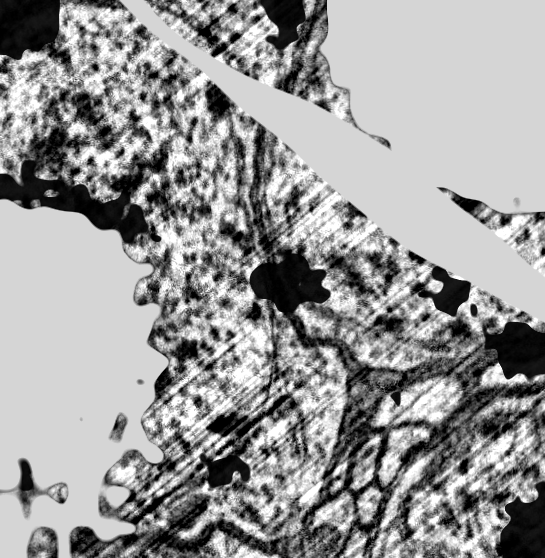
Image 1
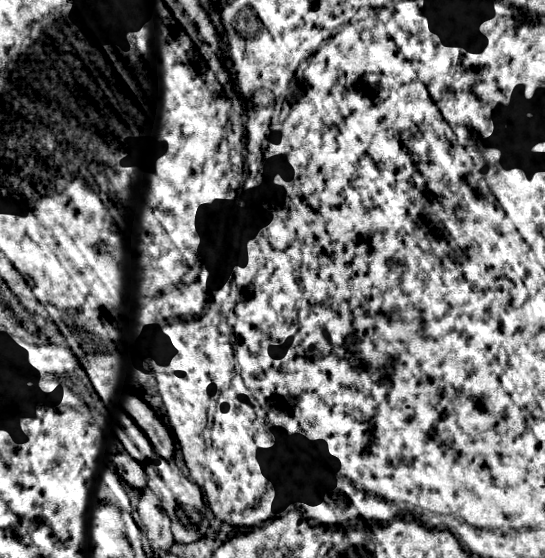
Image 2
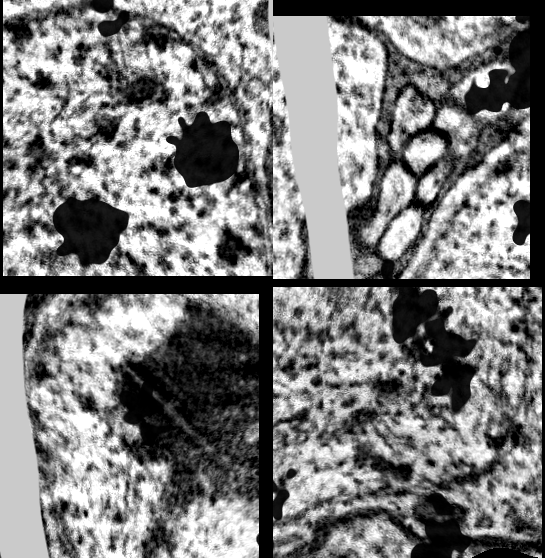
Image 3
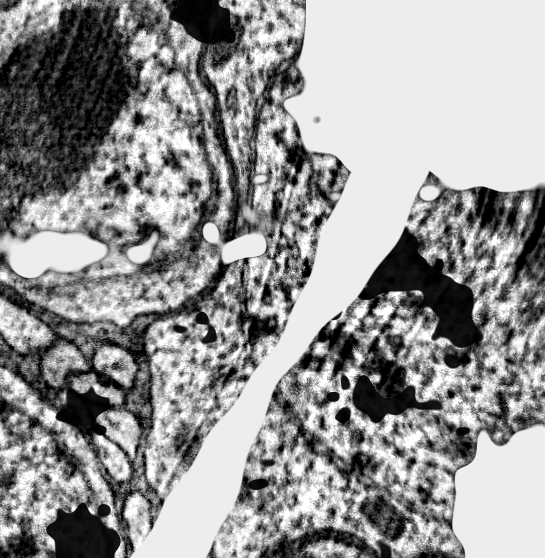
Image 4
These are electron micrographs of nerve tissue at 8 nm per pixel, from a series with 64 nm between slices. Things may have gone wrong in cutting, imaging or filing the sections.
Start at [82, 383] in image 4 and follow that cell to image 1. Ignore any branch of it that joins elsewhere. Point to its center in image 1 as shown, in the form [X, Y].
[364, 460]

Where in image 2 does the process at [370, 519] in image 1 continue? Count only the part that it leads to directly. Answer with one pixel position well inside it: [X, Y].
[130, 471]

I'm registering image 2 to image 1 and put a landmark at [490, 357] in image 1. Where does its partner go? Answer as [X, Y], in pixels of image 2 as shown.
[76, 347]

